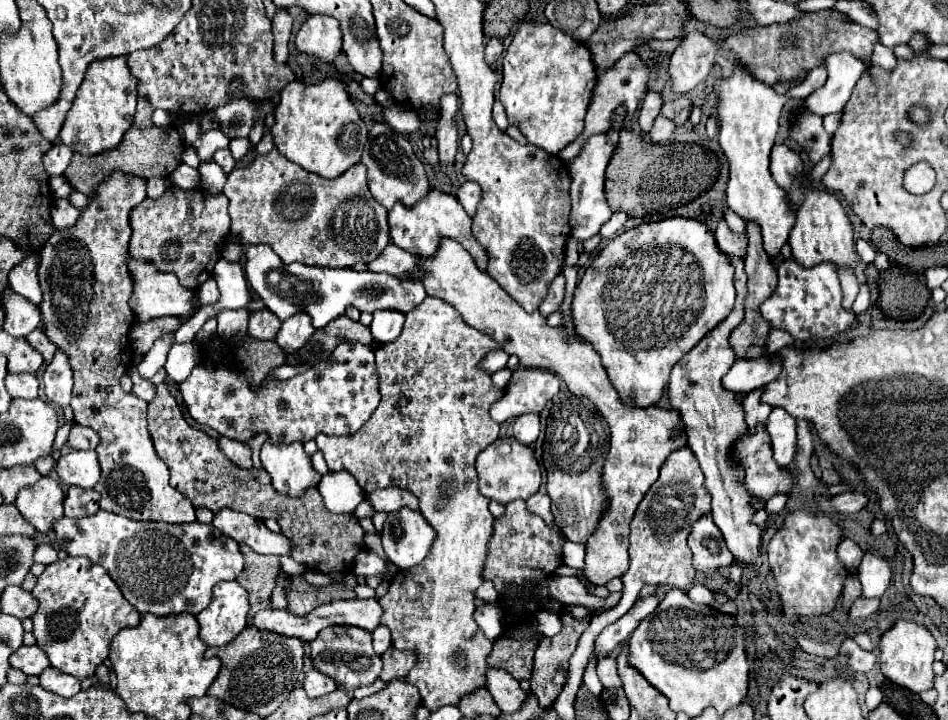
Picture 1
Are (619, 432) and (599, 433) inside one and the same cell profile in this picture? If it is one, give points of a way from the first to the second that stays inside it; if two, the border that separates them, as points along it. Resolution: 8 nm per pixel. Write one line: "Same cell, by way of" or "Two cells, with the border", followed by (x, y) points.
Two cells, with the border (586, 396), (602, 413), (604, 420), (606, 420), (610, 427), (610, 445), (602, 473)

